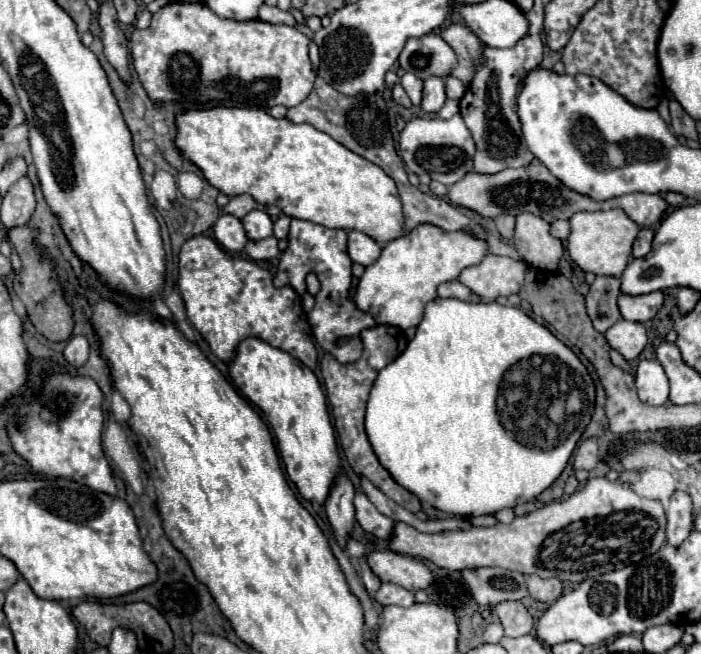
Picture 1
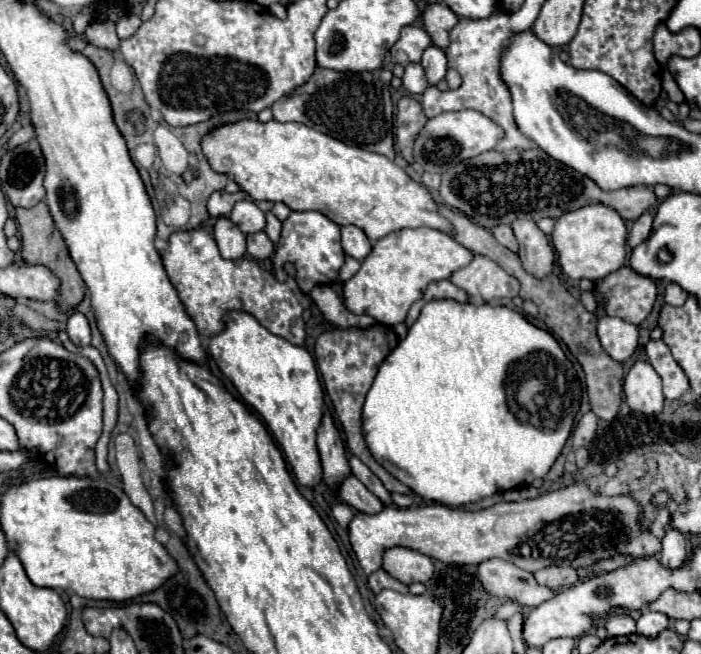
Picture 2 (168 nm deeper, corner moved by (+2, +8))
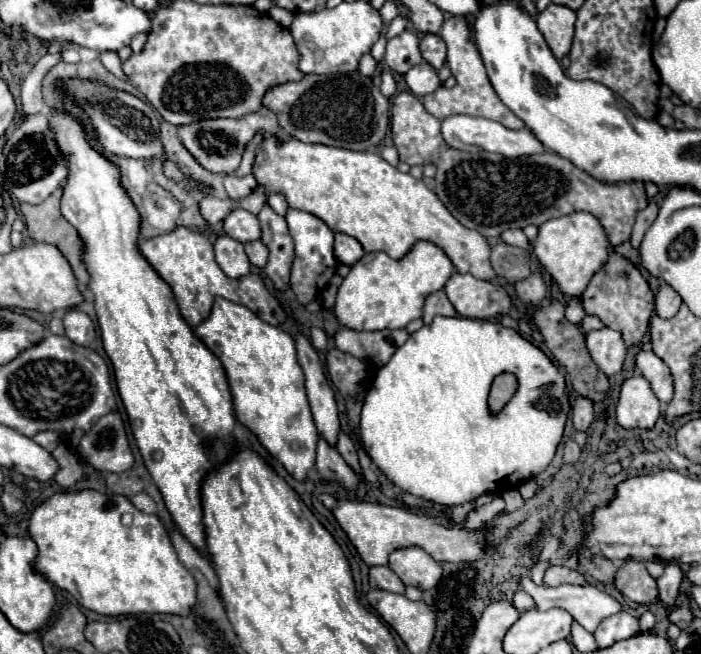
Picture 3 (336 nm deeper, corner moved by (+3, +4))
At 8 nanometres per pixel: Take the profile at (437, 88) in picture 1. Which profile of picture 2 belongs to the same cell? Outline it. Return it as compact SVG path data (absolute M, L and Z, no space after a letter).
M430 46L426 48L424 56L422 56L422 68L426 72L426 78L432 86L436 86L440 80L444 80L446 76L446 70L448 70L448 64L446 64L446 52L442 52L440 48L436 46Z

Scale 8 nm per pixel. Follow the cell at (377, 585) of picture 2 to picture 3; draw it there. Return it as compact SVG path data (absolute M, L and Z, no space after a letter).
M389 566L369 568L369 584L371 584L371 588L381 588L381 590L397 592L397 594L401 594L405 590L403 582L399 580L399 576Z

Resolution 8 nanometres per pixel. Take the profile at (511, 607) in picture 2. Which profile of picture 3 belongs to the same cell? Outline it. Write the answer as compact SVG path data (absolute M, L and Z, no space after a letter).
M517 590L517 592L515 592L515 596L513 596L513 604L515 604L515 608L517 608L519 612L523 612L523 610L531 610L531 608L535 606L533 598L531 598L525 590Z

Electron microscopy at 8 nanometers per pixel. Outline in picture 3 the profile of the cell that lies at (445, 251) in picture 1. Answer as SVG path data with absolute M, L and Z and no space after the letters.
M417 242L401 260L393 260L385 252L369 252L351 268L339 286L335 318L343 328L357 332L405 328L411 320L421 318L425 298L441 290L453 272L453 262L431 242Z

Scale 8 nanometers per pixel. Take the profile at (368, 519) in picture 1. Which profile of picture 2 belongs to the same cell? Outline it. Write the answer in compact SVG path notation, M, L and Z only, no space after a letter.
M348 476L338 490L342 502L346 502L348 506L352 506L358 512L364 514L378 514L382 512L384 504L356 478L356 476Z

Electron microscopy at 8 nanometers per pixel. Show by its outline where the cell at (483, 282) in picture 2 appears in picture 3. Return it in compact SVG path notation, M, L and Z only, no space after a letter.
M455 272L443 290L463 318L487 320L511 310L511 298L499 284L477 280L471 274Z

